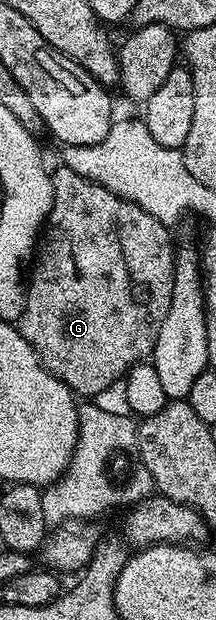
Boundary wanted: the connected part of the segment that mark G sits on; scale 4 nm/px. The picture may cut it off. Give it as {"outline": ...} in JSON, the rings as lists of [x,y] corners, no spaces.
{"outline":[[[60,164],[57,167],[57,170],[51,171],[52,210],[48,214],[48,227],[43,231],[42,241],[34,254],[34,265],[31,267],[30,277],[26,282],[28,295],[24,311],[18,320],[18,329],[20,335],[32,345],[43,366],[58,380],[65,382],[72,389],[73,395],[89,394],[89,396],[95,396],[104,388],[109,388],[115,382],[121,381],[133,366],[137,363],[143,363],[153,353],[162,320],[166,319],[170,309],[171,293],[174,292],[175,284],[177,251],[174,247],[172,248],[172,238],[168,235],[170,234],[169,227],[164,226],[149,212],[140,208],[138,204],[115,195],[114,192],[108,191],[107,188],[99,186],[98,183],[94,183],[90,179],[83,179],[66,165]]]}

